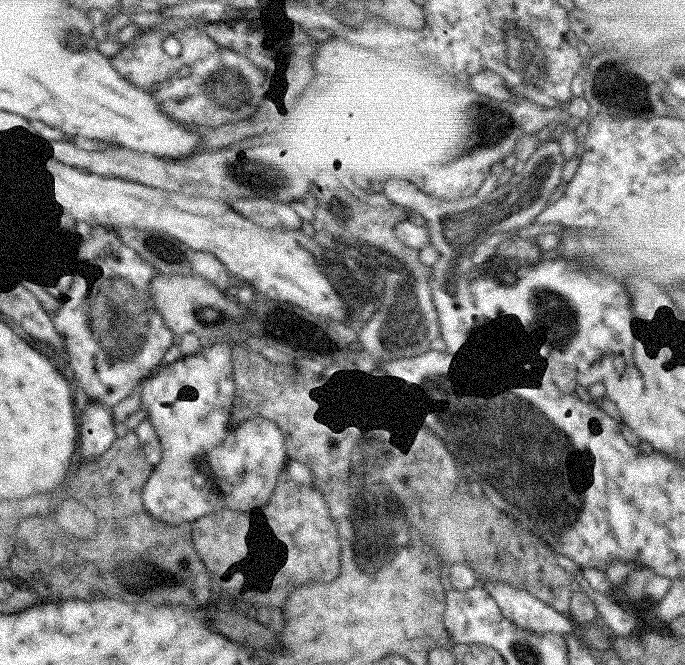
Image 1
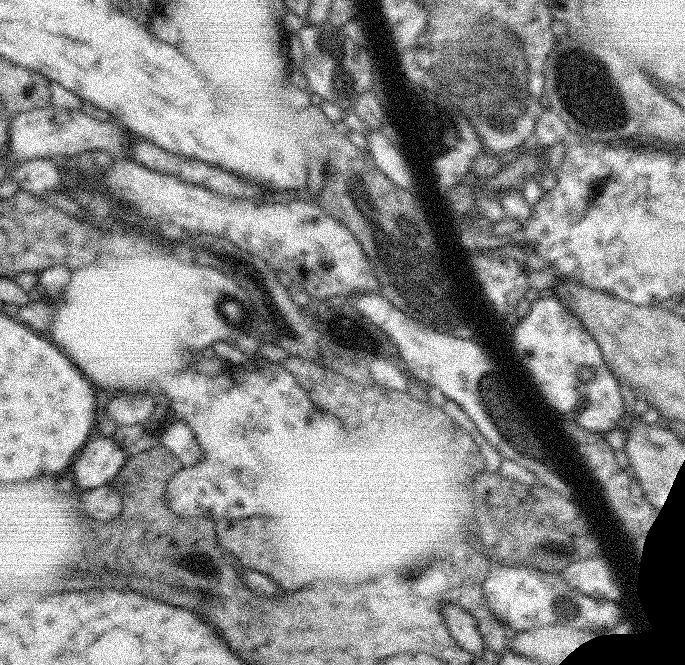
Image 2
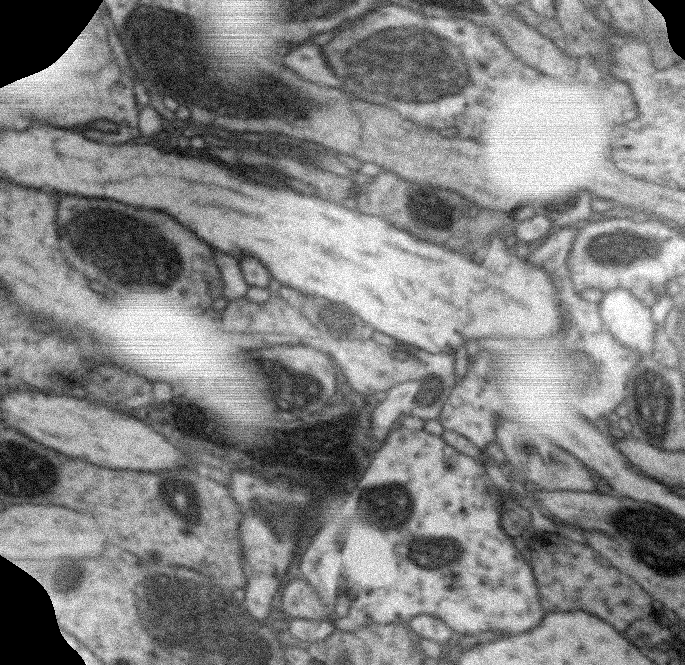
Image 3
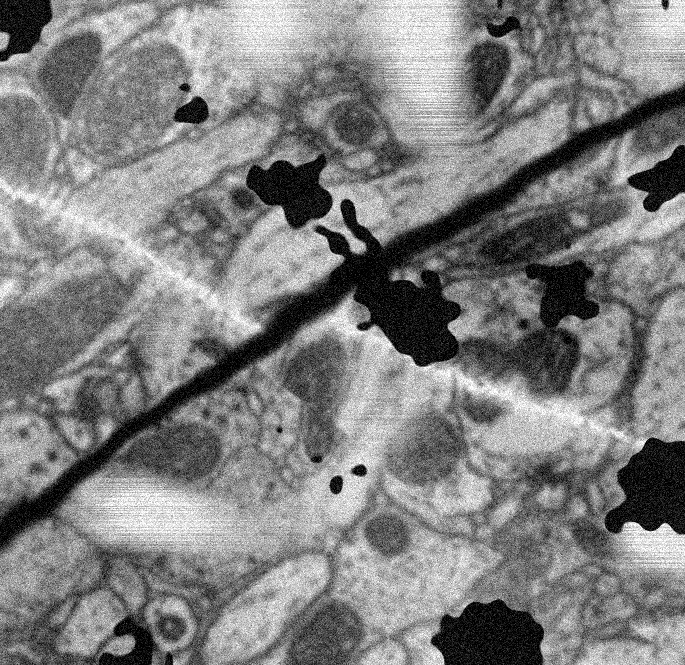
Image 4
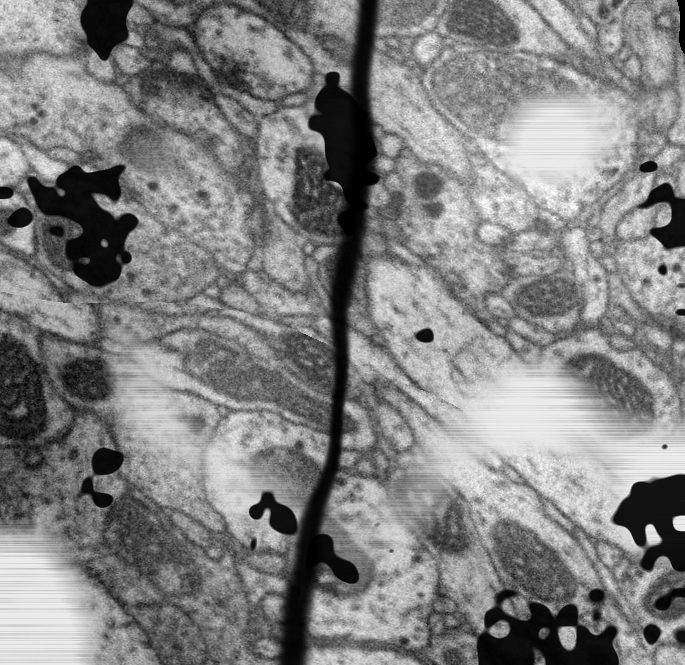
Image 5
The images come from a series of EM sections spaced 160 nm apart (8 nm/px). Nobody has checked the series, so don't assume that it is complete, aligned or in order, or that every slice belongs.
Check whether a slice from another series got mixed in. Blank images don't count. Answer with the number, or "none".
none

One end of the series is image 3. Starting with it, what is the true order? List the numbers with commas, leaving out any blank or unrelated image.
3, 4, 5, 2, 1

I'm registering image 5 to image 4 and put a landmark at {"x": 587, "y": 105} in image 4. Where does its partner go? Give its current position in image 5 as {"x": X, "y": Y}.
{"x": 613, "y": 529}

